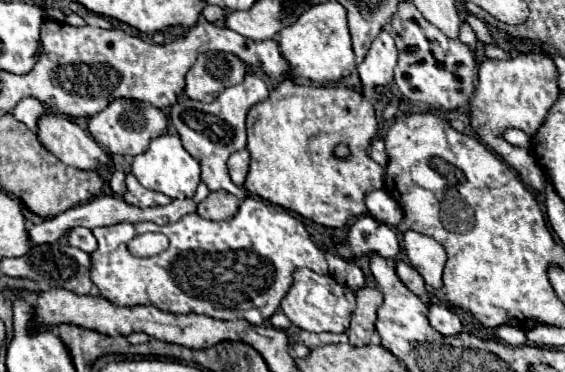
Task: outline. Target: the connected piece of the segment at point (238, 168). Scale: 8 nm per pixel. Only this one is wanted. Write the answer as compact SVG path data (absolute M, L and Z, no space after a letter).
M246 148L240 150L240 152L234 152L228 158L228 172L230 172L230 178L236 186L244 184L244 178L248 174L248 166L250 166L250 154L248 154Z

